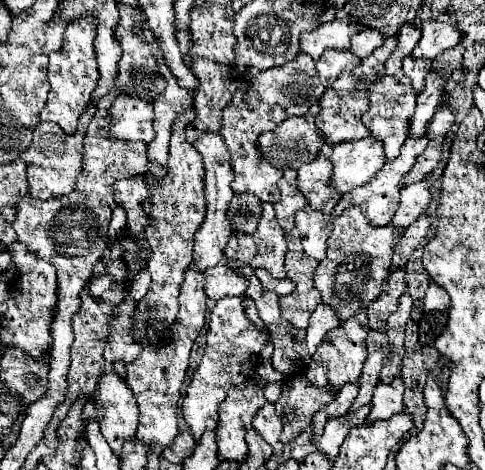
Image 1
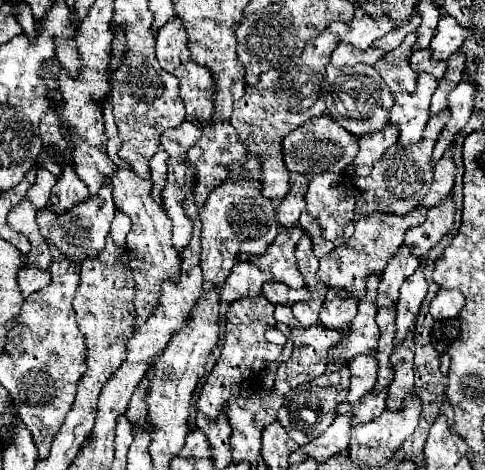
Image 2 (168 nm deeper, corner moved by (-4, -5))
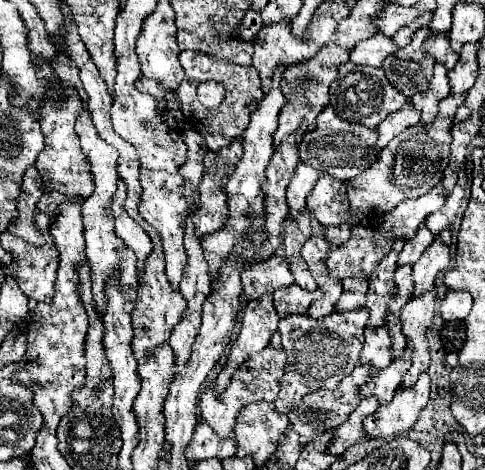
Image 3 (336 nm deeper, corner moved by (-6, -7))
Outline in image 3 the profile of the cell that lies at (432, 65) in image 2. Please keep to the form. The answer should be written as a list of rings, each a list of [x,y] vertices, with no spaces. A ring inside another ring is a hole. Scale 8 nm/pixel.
[[[431,32],[431,36],[425,40],[425,48],[431,52],[431,56],[433,56],[437,62],[445,64],[447,70],[451,70],[451,68],[455,66],[457,58],[459,58],[459,52],[455,52],[455,50],[451,48],[451,44],[449,44],[447,32],[445,32],[445,34],[433,34],[433,32]]]

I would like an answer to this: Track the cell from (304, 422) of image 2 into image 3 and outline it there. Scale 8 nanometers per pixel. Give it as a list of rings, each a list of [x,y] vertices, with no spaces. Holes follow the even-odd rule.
[[[357,364],[353,368],[351,376],[343,378],[337,388],[333,388],[333,390],[321,388],[321,392],[307,394],[303,398],[303,404],[299,404],[299,408],[295,412],[289,412],[291,428],[301,436],[301,444],[307,444],[307,440],[313,440],[315,432],[321,432],[321,430],[335,428],[335,426],[343,424],[343,420],[347,420],[347,416],[359,406],[359,402],[361,402],[359,388],[369,380],[369,376],[371,376],[371,368],[367,364]]]

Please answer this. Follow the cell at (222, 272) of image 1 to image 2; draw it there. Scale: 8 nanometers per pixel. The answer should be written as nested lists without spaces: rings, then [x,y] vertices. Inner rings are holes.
[[[239,262],[233,266],[231,274],[219,286],[215,286],[215,290],[221,304],[229,304],[241,298],[249,298],[253,294],[261,294],[263,284],[269,280],[273,280],[269,272],[261,272],[251,262]]]

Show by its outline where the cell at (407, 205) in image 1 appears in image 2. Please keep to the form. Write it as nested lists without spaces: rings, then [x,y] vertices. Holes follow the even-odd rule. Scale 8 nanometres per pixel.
[[[448,148],[445,158],[437,162],[433,170],[433,182],[425,198],[419,204],[419,208],[432,208],[442,199],[449,196],[453,188],[453,176],[455,176],[455,164],[453,164],[453,148]]]

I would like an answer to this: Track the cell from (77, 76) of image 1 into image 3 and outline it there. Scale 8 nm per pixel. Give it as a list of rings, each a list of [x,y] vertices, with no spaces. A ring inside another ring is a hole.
[[[119,180],[117,190],[113,196],[113,216],[115,216],[115,234],[135,252],[137,256],[137,276],[139,276],[139,284],[141,284],[141,276],[143,276],[143,268],[145,268],[145,260],[153,250],[153,242],[149,238],[149,234],[145,232],[145,228],[131,218],[123,204],[125,204],[127,186],[123,180]]]

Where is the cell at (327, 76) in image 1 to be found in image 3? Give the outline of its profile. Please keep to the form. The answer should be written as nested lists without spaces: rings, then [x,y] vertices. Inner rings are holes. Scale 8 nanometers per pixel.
[[[379,32],[371,40],[363,40],[351,50],[351,62],[369,64],[369,66],[381,66],[381,62],[389,54],[393,54],[395,50],[397,50],[397,44],[389,36]]]

